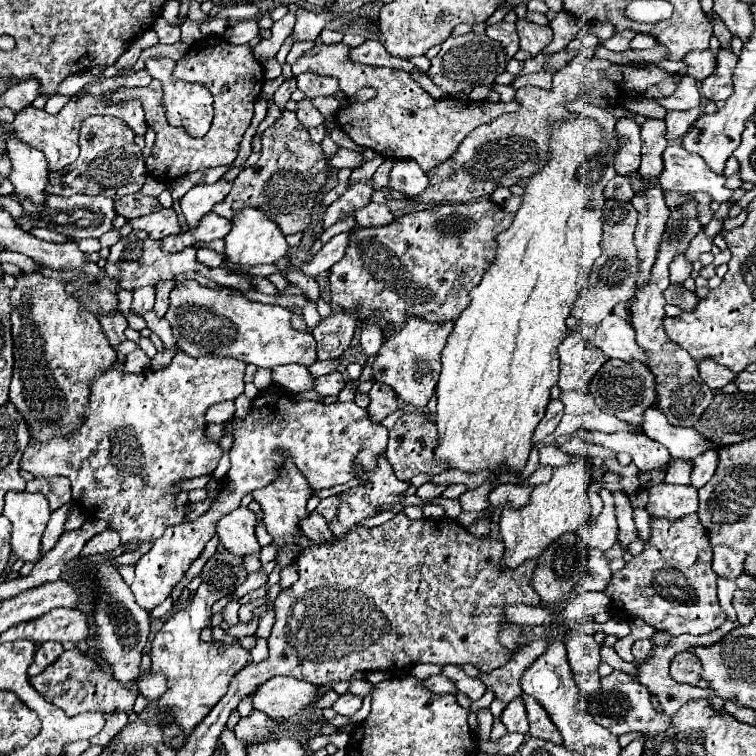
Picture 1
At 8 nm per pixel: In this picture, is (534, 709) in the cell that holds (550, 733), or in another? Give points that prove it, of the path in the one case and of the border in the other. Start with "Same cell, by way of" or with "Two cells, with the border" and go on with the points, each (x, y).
Same cell, by way of (543, 719)

